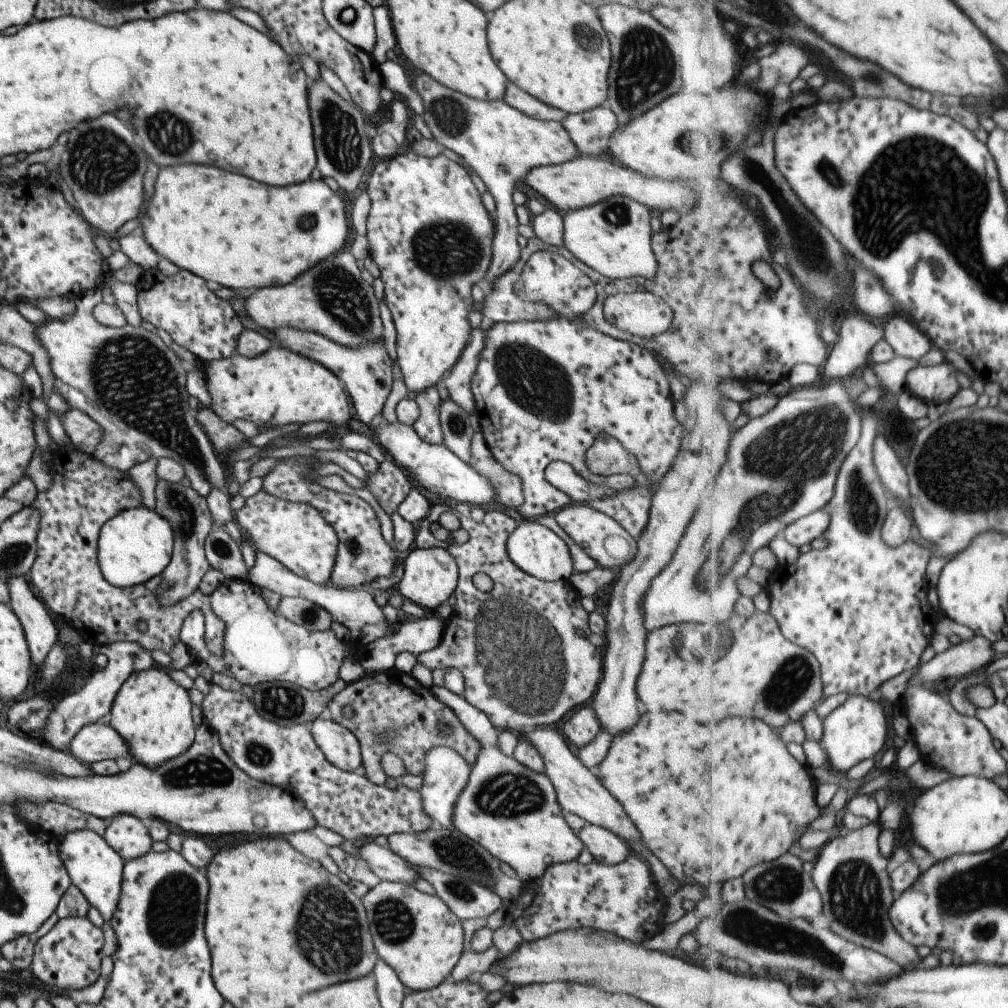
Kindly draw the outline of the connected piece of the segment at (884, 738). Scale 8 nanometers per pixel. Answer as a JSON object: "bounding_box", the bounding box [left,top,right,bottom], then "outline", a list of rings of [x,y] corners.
{"bounding_box":[822,694,890,775],"outline":[[[856,694],[848,696],[846,703],[825,718],[822,748],[827,753],[830,768],[845,775],[860,762],[874,756],[878,757],[880,750],[884,750],[886,744],[890,742],[888,736],[890,736],[890,728],[888,728],[888,716],[884,712],[884,706],[868,695]]]}

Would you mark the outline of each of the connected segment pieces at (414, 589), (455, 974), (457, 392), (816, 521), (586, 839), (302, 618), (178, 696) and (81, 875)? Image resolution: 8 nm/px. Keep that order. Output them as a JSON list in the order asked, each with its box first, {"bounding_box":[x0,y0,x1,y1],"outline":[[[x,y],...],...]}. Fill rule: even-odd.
[{"bounding_box":[394,544,459,612],"outline":[[[443,544],[432,548],[416,547],[402,558],[402,564],[404,573],[394,589],[400,592],[404,599],[412,600],[422,608],[436,612],[438,606],[448,602],[448,598],[458,588],[459,568],[456,558]]]},{"bounding_box":[451,945,499,982],"outline":[[[492,945],[485,952],[474,952],[470,949],[468,952],[462,953],[460,960],[452,969],[451,977],[454,982],[462,982],[462,980],[471,977],[478,977],[484,973],[488,973],[490,966],[496,963],[499,958],[496,946]]]},{"bounding_box":[443,326,488,414],"outline":[[[480,326],[472,333],[473,341],[468,348],[462,350],[460,360],[454,364],[454,368],[443,377],[444,386],[448,390],[447,398],[452,398],[468,414],[475,412],[475,403],[472,396],[472,376],[476,372],[480,354],[484,350],[484,342],[486,342],[486,332],[488,327]]]},{"bounding_box":[786,510,832,547],"outline":[[[818,510],[798,520],[794,526],[790,526],[790,532],[786,536],[799,547],[813,542],[824,536],[832,526],[832,514],[826,510]]]},{"bounding_box":[578,823,628,866],"outline":[[[586,823],[578,832],[578,838],[588,848],[594,860],[616,866],[628,858],[628,848],[624,841],[607,828]]]},{"bounding_box":[277,597,332,631],"outline":[[[282,597],[277,612],[311,631],[330,630],[332,615],[313,602],[300,597]]]},{"bounding_box":[110,666,195,770],"outline":[[[156,666],[148,670],[140,670],[130,674],[126,682],[122,684],[110,709],[110,726],[124,738],[133,761],[144,764],[150,770],[156,770],[164,762],[184,754],[192,746],[195,738],[195,726],[191,712],[192,702],[188,692],[176,683],[168,674],[167,669],[158,669]]]},{"bounding_box":[58,830,125,922],"outline":[[[72,830],[64,834],[58,846],[60,860],[64,863],[72,884],[80,890],[86,900],[97,908],[102,918],[108,922],[118,906],[122,886],[122,872],[125,860],[116,852],[104,837],[92,830]]]}]

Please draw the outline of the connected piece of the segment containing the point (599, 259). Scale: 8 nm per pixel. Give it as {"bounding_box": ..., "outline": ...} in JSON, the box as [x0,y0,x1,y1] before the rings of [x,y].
{"bounding_box":[562,196,658,280],"outline":[[[612,196],[612,198],[594,204],[594,206],[570,211],[563,217],[564,238],[562,240],[564,240],[564,246],[578,260],[581,260],[583,268],[590,267],[608,278],[621,280],[635,277],[656,280],[658,262],[656,262],[654,252],[652,252],[653,232],[650,220],[657,213],[650,214],[650,212],[652,210],[646,208],[642,202],[636,202],[636,200],[626,198],[626,196]]]}

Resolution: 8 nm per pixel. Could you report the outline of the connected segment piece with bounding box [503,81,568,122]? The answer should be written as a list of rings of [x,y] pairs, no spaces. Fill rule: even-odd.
[[[507,82],[503,99],[506,101],[506,104],[509,104],[512,108],[516,108],[516,110],[520,110],[520,112],[524,112],[530,118],[561,122],[561,120],[564,120],[568,116],[564,110],[548,106],[548,104],[544,104],[544,102],[538,100],[538,98],[534,98],[528,92],[524,92],[514,82]]]

